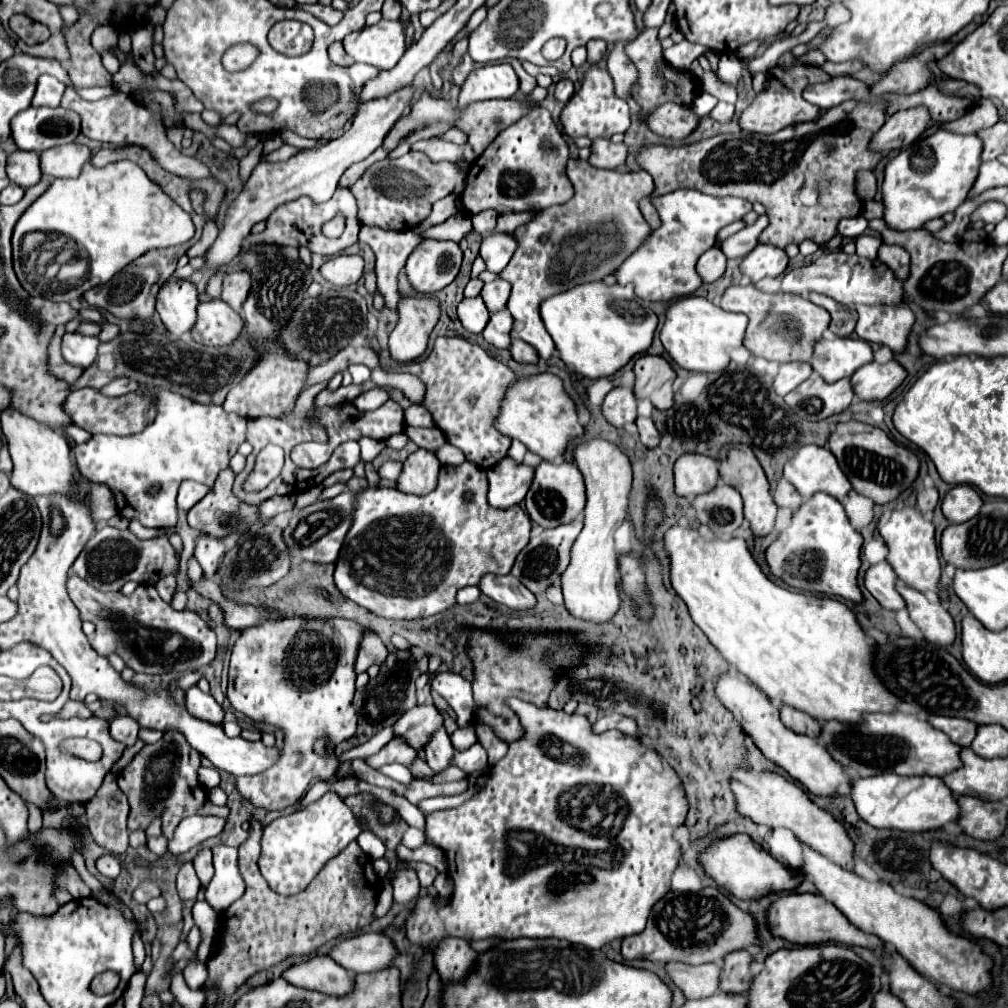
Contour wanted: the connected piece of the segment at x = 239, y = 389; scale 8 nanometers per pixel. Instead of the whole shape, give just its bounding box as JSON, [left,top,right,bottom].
[223,244,313,418]

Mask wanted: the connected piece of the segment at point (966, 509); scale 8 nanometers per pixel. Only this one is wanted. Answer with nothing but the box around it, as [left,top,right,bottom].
[941,484,983,524]

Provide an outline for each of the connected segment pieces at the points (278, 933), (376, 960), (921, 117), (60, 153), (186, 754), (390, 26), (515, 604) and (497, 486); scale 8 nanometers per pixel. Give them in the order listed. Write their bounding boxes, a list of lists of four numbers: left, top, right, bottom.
[[201,822,383,1004],[329,932,397,974],[871,106,931,152],[41,144,91,178],[119,732,229,838],[343,18,405,70],[479,574,537,612],[487,456,533,508]]

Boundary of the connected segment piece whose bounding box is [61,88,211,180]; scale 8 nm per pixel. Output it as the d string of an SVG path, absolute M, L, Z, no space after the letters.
M67 88L63 94L63 100L61 100L61 106L75 110L81 116L81 132L91 140L99 140L99 142L107 142L107 144L135 144L135 146L145 148L157 160L157 164L161 164L161 168L165 168L167 172L171 172L175 176L181 176L187 180L211 178L211 170L207 164L203 164L197 158L185 156L181 150L177 150L169 142L169 138L165 134L165 126L161 124L161 114L151 112L149 108L137 104L131 94L117 92L109 98L103 98L97 102L87 102L73 88Z

